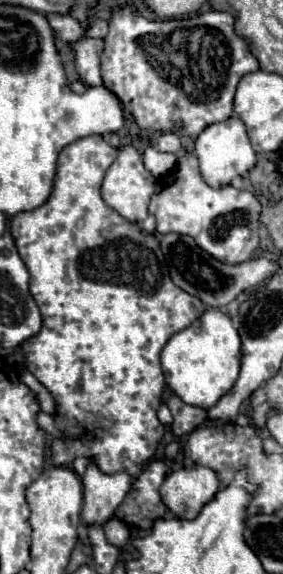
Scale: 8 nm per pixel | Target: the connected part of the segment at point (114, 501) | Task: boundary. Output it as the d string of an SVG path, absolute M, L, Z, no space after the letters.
M88 464L82 484L84 484L84 508L82 508L82 524L78 532L80 538L88 542L86 526L88 524L104 526L114 516L122 498L132 488L132 476L126 472L104 474L98 470L96 464Z

